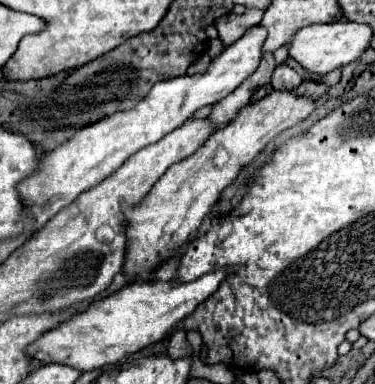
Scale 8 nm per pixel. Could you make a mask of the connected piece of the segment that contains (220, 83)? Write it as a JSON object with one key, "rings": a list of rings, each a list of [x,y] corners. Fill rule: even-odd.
{"rings":[[[248,28],[246,34],[228,46],[218,58],[212,60],[206,72],[196,76],[180,76],[168,82],[158,82],[152,86],[146,98],[142,98],[134,108],[114,112],[102,118],[96,124],[84,126],[70,140],[60,144],[56,150],[48,152],[36,170],[36,176],[28,178],[20,184],[20,196],[24,196],[26,204],[32,204],[32,212],[36,212],[36,224],[40,228],[58,214],[64,206],[76,200],[78,194],[94,188],[106,176],[110,176],[124,160],[132,154],[158,142],[172,130],[180,128],[186,120],[190,120],[202,106],[216,104],[226,98],[234,88],[238,88],[260,64],[262,44],[266,40],[264,28]]]}

